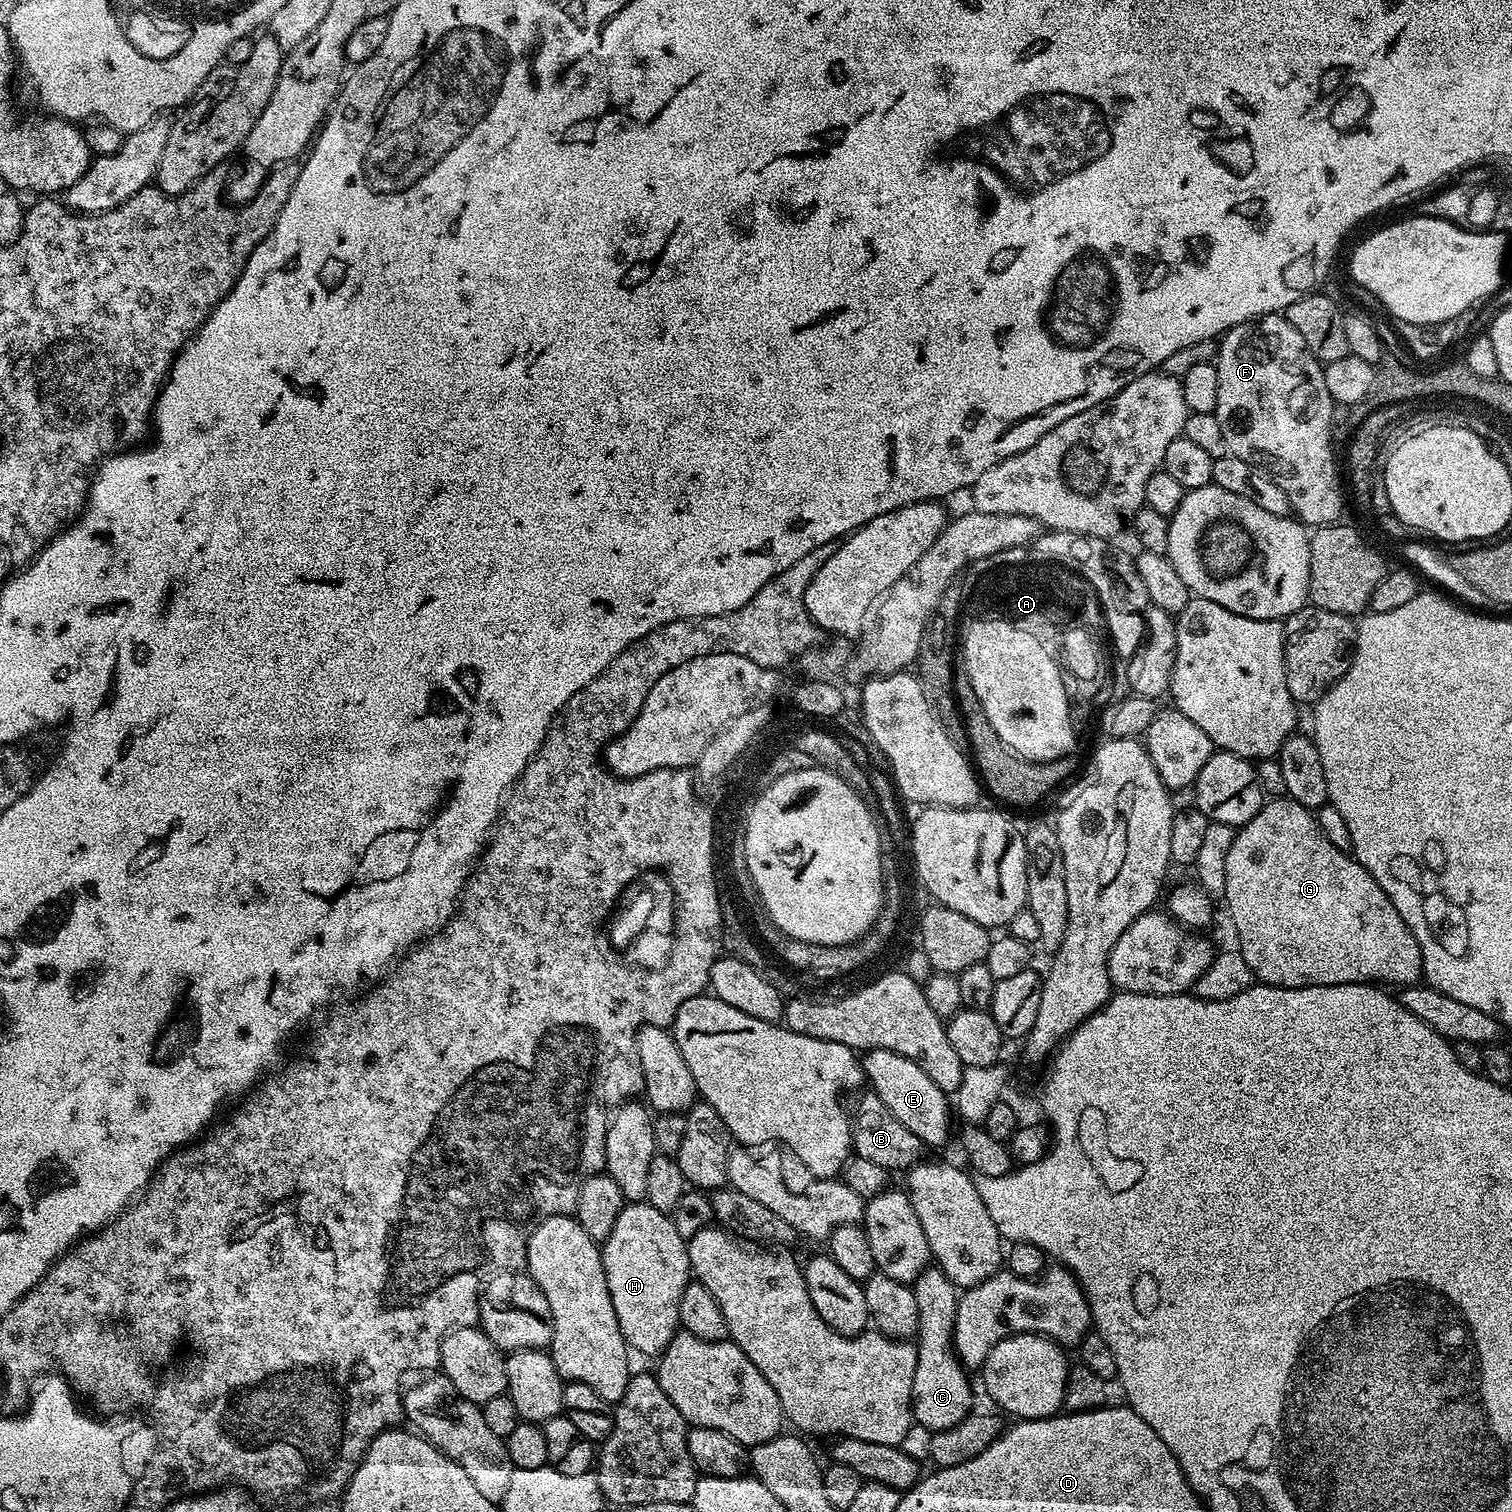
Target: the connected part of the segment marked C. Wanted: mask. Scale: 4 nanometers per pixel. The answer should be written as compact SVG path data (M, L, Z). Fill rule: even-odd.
M935 1266L925 1268L916 1277L911 1289L918 1302L912 1415L915 1423L928 1428L931 1433L941 1432L962 1422L962 1418L969 1415L973 1407L972 1388L968 1385L969 1373L952 1346L958 1289L950 1282L950 1278L946 1278L944 1271Z

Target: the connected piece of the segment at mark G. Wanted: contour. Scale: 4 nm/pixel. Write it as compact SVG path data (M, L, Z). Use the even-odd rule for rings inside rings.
M1265 802L1262 810L1258 810L1258 814L1254 814L1254 818L1250 818L1250 822L1246 822L1238 830L1226 854L1226 890L1222 900L1223 903L1228 903L1233 930L1240 932L1238 950L1257 981L1273 984L1276 988L1305 988L1311 984L1366 984L1369 982L1379 982L1384 986L1389 986L1388 984L1407 986L1421 983L1424 974L1424 959L1422 950L1416 946L1416 939L1410 926L1400 923L1398 910L1392 908L1392 904L1384 895L1382 886L1374 882L1374 878L1368 875L1368 871L1361 868L1360 863L1348 852L1336 851L1336 847L1329 844L1326 837L1320 835L1320 829L1314 826L1314 816L1311 811L1305 810L1300 804L1291 802Z

